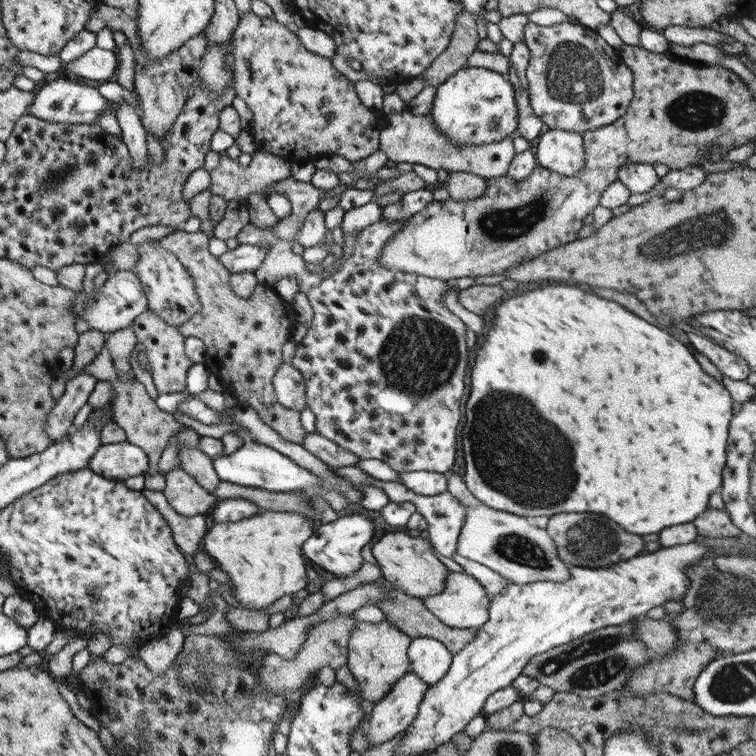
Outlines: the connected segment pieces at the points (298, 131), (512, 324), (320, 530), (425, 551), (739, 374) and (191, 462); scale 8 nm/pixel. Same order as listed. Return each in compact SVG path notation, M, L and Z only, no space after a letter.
M250 10L239 17L236 30L232 33L233 87L253 114L250 135L258 144L258 149L279 157L286 162L315 162L327 155L338 155L347 161L358 162L379 150L379 134L384 116L360 102L355 84L334 68L331 58L317 55L308 50L299 36L275 17L261 17Z
M550 284L508 297L498 304L494 322L486 334L486 340L478 348L472 374L470 396L466 402L466 424L462 428L464 449L464 477L470 497L478 499L492 510L510 512L528 517L551 517L558 513L598 512L620 524L632 534L660 534L665 528L692 522L708 508L708 498L722 486L726 464L726 446L729 424L734 415L733 400L729 390L711 378L694 360L690 350L674 340L664 330L634 316L616 302L598 298L583 290L580 285Z
M360 513L342 514L341 517L338 517L333 522L322 523L316 528L312 536L309 536L308 540L305 540L304 544L302 544L301 551L306 560L316 567L320 567L338 578L352 577L354 573L360 571L365 562L360 555L361 548L366 546L374 536L376 536L374 519L360 515Z
M392 529L383 537L379 537L371 551L378 562L382 578L394 589L404 591L407 595L412 595L420 600L422 597L434 596L444 590L450 568L434 554L434 548L429 539L420 536L412 537L408 532L403 533Z
M687 333L687 336L695 350L705 355L723 376L734 381L745 381L751 373L748 363L740 356L694 333Z
M188 446L179 447L180 466L192 475L208 492L213 492L220 482L211 456Z

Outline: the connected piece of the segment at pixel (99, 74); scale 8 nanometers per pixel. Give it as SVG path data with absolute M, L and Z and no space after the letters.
M96 46L92 50L85 52L80 58L67 62L67 64L62 64L60 72L70 70L72 74L101 83L106 82L114 74L118 69L117 64L118 61L113 51Z

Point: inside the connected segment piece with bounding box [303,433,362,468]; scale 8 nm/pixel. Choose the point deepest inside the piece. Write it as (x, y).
(327, 451)

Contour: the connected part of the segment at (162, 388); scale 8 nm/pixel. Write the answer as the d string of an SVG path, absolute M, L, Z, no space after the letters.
M146 310L131 324L136 334L136 344L144 345L144 356L152 373L153 382L159 393L182 392L187 388L188 370L194 366L185 354L185 337L176 327L160 320L160 315L152 310Z

